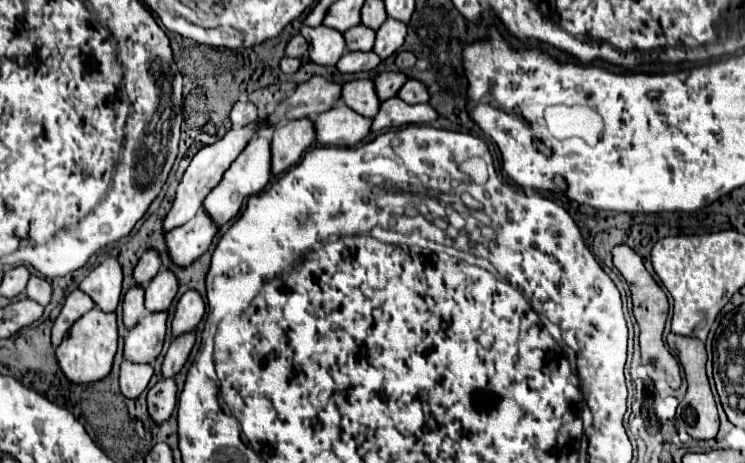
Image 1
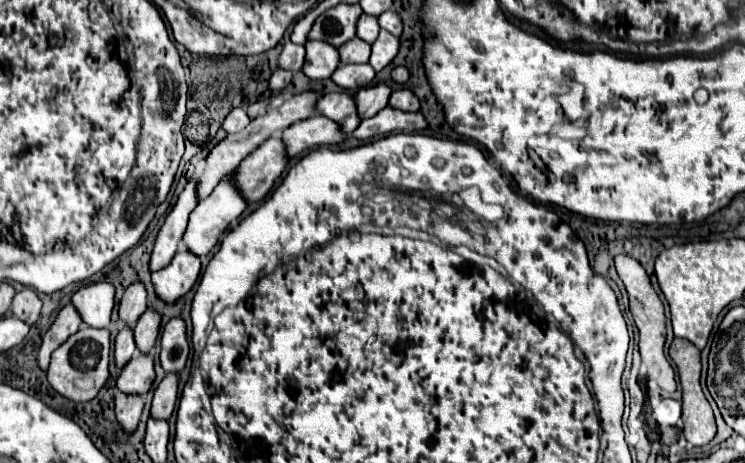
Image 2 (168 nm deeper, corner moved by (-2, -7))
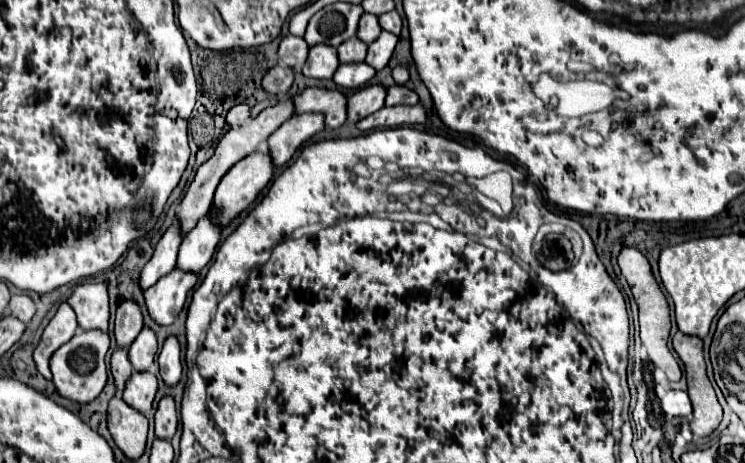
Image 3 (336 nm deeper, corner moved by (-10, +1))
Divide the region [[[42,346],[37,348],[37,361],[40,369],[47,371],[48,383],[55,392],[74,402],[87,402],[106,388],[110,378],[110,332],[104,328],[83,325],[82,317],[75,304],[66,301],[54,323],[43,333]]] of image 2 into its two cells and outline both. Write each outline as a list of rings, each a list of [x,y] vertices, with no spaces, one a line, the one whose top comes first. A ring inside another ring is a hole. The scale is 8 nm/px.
[[[66,301],[64,307],[57,313],[54,323],[39,340],[42,341],[42,346],[40,350],[37,348],[36,353],[40,369],[47,371],[54,350],[64,344],[81,326],[83,326],[82,317],[76,310],[75,304]]]
[[[83,325],[78,331],[54,350],[49,368],[48,383],[55,392],[74,402],[87,402],[97,396],[101,389],[106,388],[110,378],[110,332],[104,328],[92,328]]]

